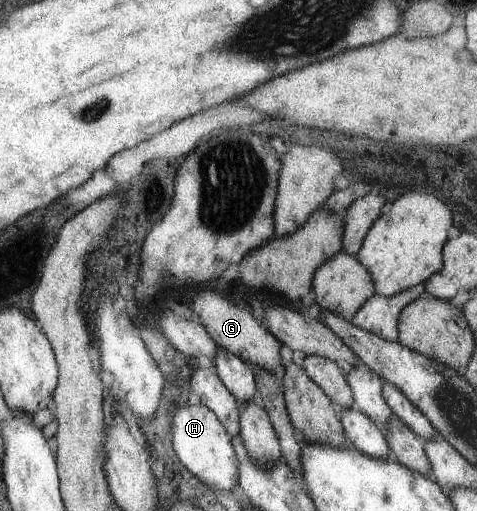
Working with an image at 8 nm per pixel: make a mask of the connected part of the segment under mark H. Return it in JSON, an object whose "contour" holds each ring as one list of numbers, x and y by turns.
{"contour":[[185,403,171,417,171,443,179,463,209,489,231,492,237,483,238,463,231,438,212,411,201,403]]}

